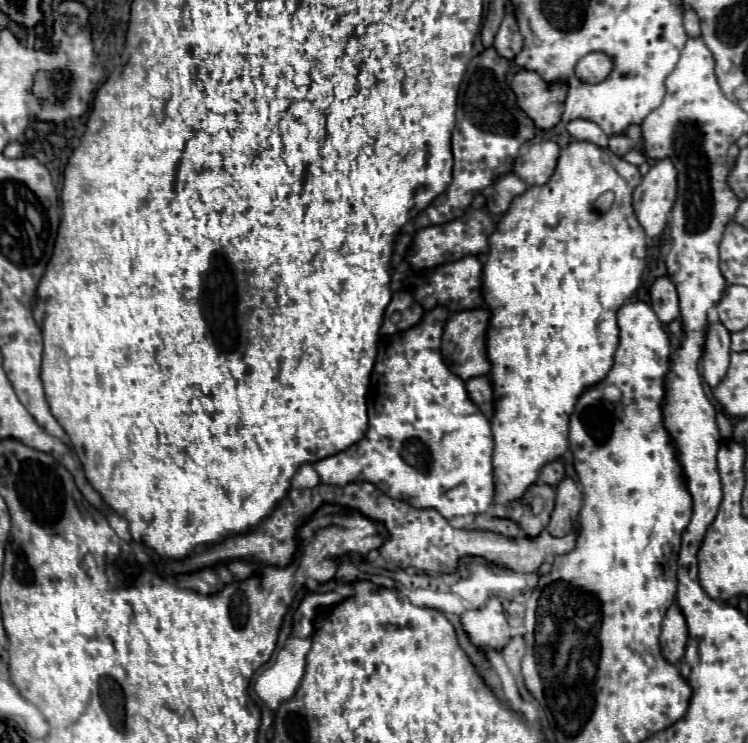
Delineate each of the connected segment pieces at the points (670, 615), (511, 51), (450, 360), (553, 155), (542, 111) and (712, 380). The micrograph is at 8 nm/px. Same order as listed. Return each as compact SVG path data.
M673 604L665 614L661 625L661 650L665 660L677 664L685 652L687 644L687 624L677 604Z
M505 14L499 30L497 30L497 36L495 36L495 50L499 56L505 56L507 60L513 60L519 50L523 48L523 38L519 34L519 28L517 28L517 20L513 14Z
M475 308L475 310L465 310L465 312L457 312L451 314L445 330L443 330L443 338L441 338L441 354L447 362L447 366L451 368L453 374L457 374L461 380L469 380L475 376L485 376L491 370L491 364L487 362L485 356L485 330L489 324L489 312L485 308Z
M551 140L529 144L525 152L521 152L521 156L515 160L515 174L527 186L545 184L555 172L559 152L561 152L559 144Z
M519 70L511 80L511 88L517 96L517 104L521 104L521 110L537 124L537 130L549 130L561 120L565 86L555 84L547 88L539 74Z
M721 322L709 324L705 356L701 360L701 366L703 366L703 380L711 388L715 388L721 382L721 376L725 376L725 372L729 368L729 354L731 354L729 344L731 344L731 340L729 340L727 328Z

